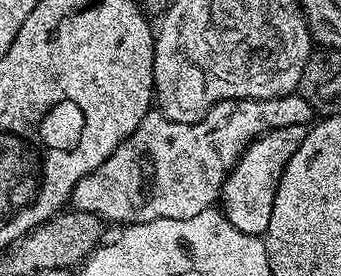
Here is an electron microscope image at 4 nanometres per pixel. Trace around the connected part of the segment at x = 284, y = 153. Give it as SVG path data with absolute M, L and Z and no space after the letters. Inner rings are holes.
M308 126L281 127L266 133L239 156L239 161L231 168L221 194L221 212L237 227L237 231L262 235L269 227L269 215L273 215L273 199L289 159L297 152L297 147L305 143Z

